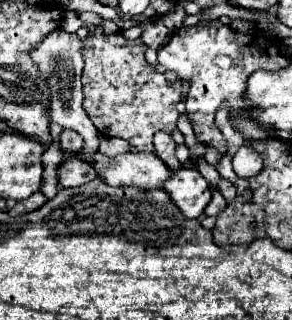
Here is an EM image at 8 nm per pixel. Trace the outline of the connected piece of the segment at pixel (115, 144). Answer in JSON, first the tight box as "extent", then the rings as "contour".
{"extent":[100,137,130,157],"contour":[[[104,137],[100,141],[100,153],[112,157],[112,155],[118,155],[118,153],[126,153],[130,151],[130,145],[124,141],[124,139],[108,139]]]}

